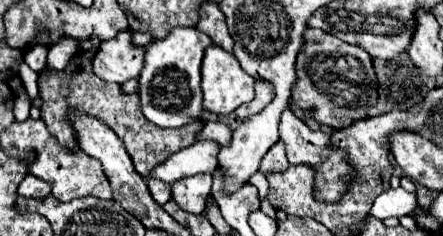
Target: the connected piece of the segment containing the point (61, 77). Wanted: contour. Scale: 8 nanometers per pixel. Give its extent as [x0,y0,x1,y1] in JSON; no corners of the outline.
[38,40,202,176]

